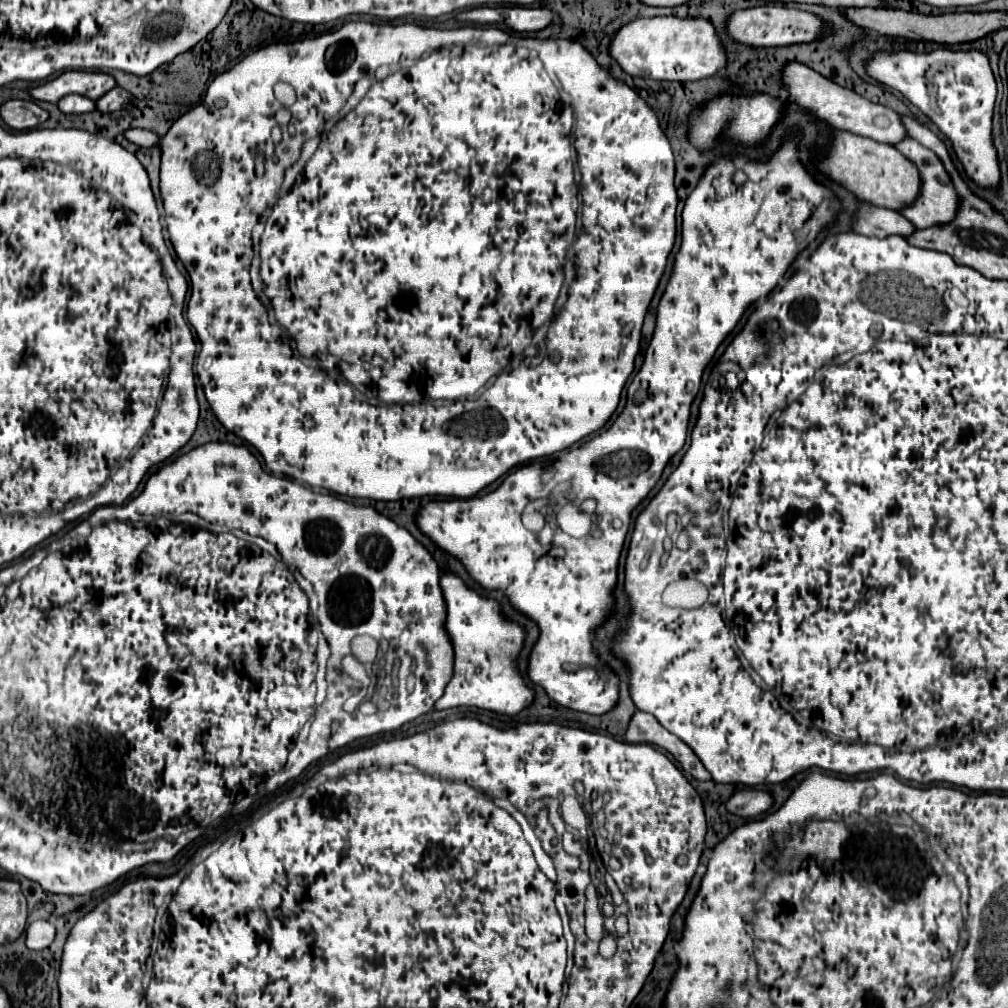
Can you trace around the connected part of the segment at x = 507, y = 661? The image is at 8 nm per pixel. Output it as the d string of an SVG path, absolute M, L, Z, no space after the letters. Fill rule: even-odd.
M442 575L440 585L448 605L446 627L448 635L452 635L456 659L452 681L446 685L444 695L436 701L436 709L468 705L504 715L520 713L534 697L534 691L526 687L516 669L516 657L522 649L524 631L518 625L504 621L496 601L476 595L476 591L468 589L458 577Z

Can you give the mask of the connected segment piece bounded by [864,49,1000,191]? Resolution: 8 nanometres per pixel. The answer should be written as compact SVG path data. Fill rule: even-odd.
M906 49L876 51L866 59L864 69L880 85L900 91L904 99L916 105L946 135L966 177L982 189L1000 189L1000 163L992 139L996 81L986 53L978 49L934 49L926 53Z

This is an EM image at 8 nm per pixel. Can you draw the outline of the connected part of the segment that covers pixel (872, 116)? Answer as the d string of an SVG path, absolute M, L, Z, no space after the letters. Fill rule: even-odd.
M788 61L780 69L780 85L782 85L782 89L786 89L788 99L792 103L808 109L812 115L816 115L818 119L826 121L828 125L832 125L836 129L844 129L844 131L850 131L854 135L870 137L874 141L882 141L882 143L890 143L890 145L900 141L902 137L906 137L904 127L900 127L898 113L894 113L892 109L888 109L884 105L870 103L868 99L856 95L854 91L836 85L834 81L830 81L824 75L812 71L804 63Z

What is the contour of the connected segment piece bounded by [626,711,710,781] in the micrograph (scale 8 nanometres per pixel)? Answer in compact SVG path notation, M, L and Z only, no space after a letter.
M634 711L632 719L628 723L628 729L626 729L626 741L658 745L658 747L666 749L668 753L672 753L672 757L682 765L682 769L688 771L694 779L698 779L698 781L710 779L710 773L706 771L702 761L692 753L692 749L684 741L674 737L670 731L666 731L658 723L658 719L654 719L646 711Z

